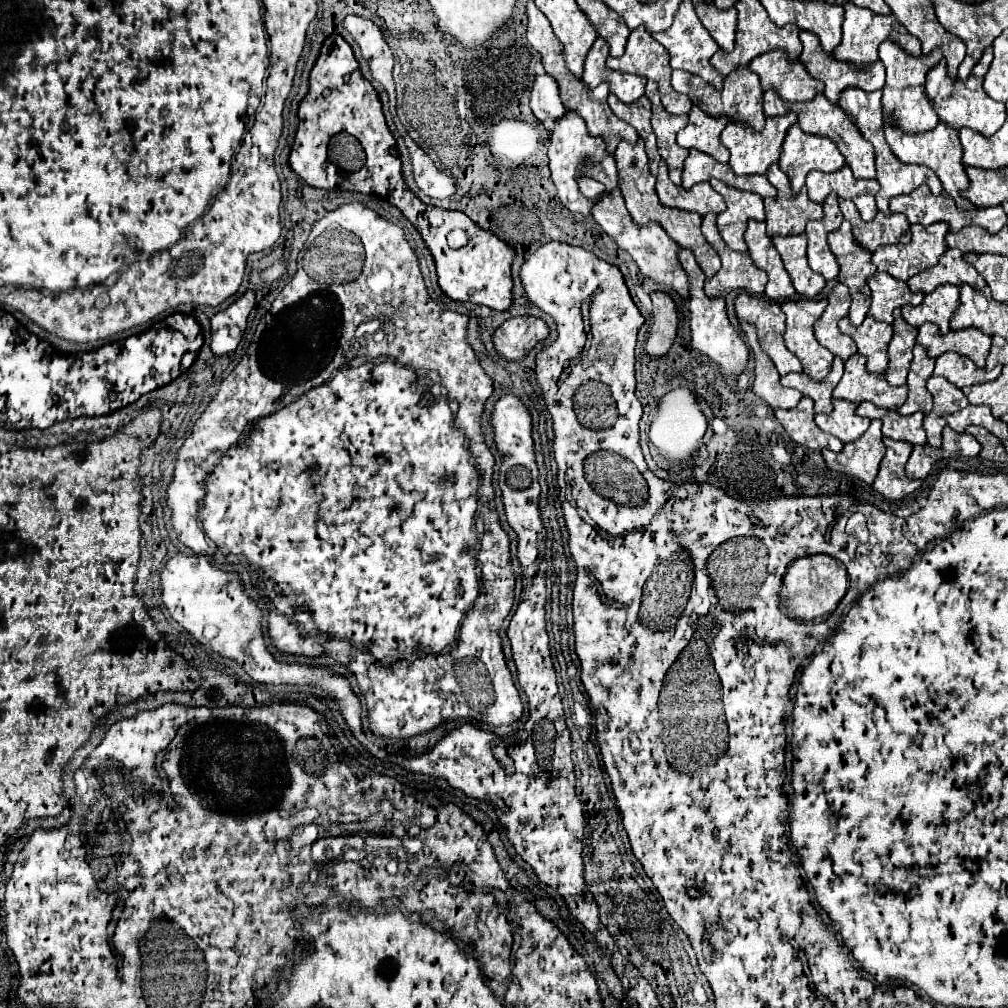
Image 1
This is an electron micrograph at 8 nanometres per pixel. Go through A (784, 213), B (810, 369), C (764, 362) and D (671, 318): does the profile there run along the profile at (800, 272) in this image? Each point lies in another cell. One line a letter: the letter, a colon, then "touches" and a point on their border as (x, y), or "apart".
A: touches (788, 234)
B: touches (806, 297)
C: apart
D: apart

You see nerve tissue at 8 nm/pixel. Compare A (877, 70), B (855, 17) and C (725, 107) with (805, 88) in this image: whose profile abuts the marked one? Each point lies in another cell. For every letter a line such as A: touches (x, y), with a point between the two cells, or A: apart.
A: touches (811, 75)
B: apart
C: touches (758, 77)

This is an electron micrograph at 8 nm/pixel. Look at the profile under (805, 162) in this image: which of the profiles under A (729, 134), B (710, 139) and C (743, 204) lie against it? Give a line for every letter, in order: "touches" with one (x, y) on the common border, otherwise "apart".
A: touches (783, 141)
B: apart
C: apart

